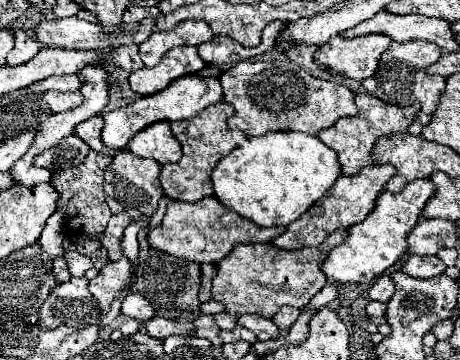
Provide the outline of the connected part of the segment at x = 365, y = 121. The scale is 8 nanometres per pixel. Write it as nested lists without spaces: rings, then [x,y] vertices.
[[[356,94],[356,104],[358,104],[358,110],[360,110],[358,116],[340,118],[332,128],[326,128],[318,134],[318,138],[338,154],[338,160],[342,164],[342,174],[348,174],[348,176],[356,174],[364,166],[374,166],[374,162],[370,158],[370,150],[372,150],[374,142],[380,136],[406,132],[408,126],[414,122],[418,110],[420,110],[418,102],[412,104],[412,106],[400,108],[400,106],[394,106],[394,104],[386,104],[380,98],[370,96],[370,94]]]

